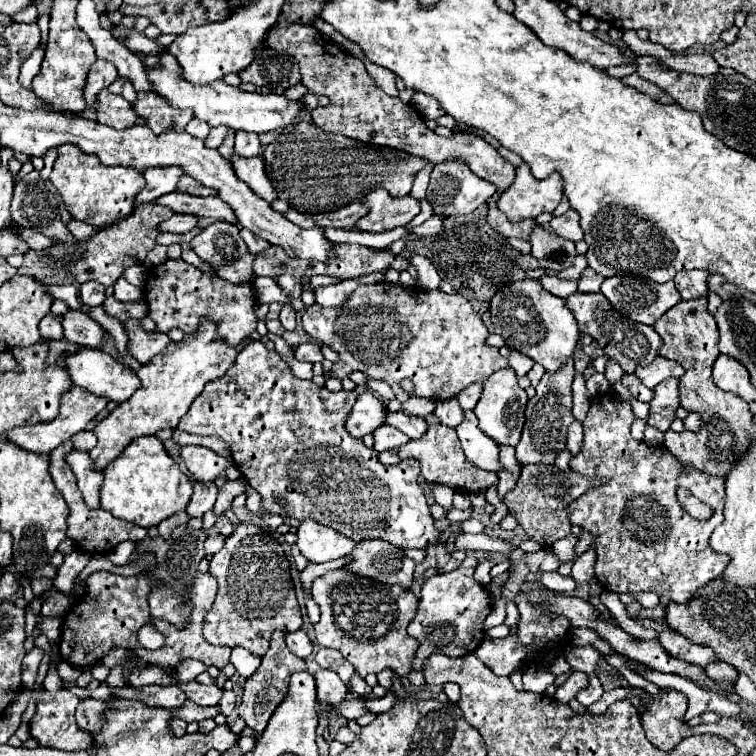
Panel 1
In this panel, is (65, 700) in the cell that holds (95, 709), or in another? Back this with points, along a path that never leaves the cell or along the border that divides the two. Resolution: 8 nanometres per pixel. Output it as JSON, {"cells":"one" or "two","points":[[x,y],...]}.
{"cells":"two","points":[[80,700],[79,705],[76,709],[77,724],[79,725],[79,728],[94,733]]}

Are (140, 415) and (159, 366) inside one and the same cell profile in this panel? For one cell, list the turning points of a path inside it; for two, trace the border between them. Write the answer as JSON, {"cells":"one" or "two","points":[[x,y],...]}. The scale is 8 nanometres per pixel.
{"cells":"one","points":[[135,410],[151,392]]}

